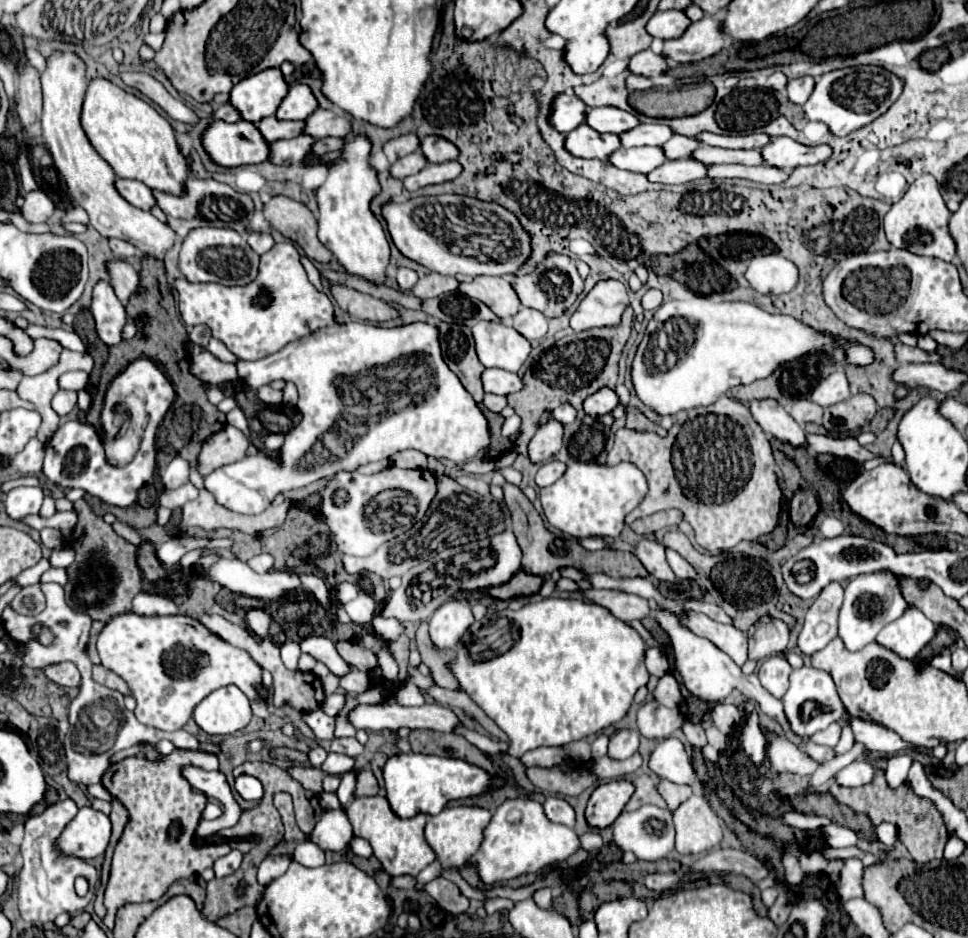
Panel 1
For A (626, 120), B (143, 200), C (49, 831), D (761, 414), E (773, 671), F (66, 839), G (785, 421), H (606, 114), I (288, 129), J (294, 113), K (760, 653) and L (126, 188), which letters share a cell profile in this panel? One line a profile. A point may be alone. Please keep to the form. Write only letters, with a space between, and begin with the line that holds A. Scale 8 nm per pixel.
A H
B L
C
D G
E
F
I
J
K

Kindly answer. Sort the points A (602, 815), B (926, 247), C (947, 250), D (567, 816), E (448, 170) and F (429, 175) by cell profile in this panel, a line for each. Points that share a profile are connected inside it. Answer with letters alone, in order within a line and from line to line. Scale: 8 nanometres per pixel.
A
B C
D
E F

